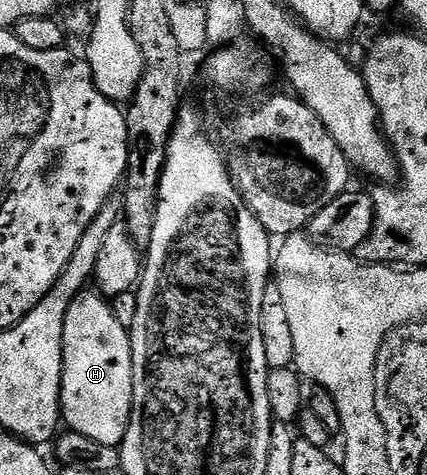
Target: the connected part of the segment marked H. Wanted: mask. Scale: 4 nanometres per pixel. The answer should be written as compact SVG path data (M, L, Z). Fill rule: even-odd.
M84 290L79 293L73 306L69 306L69 314L65 314L62 419L70 431L85 434L85 438L93 438L93 442L101 442L105 446L119 446L127 433L127 424L131 421L132 402L133 358L128 329L123 328L121 322L117 322L115 309L109 303L108 297L95 290Z

